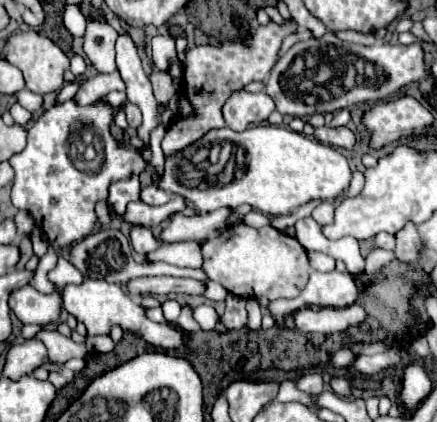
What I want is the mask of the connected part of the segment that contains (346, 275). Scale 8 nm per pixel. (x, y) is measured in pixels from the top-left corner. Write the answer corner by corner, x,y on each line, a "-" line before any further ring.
348,270
332,272
312,272
306,288
300,296
284,302
270,302
268,310
280,320
282,316
308,308
308,306
330,306
346,308
352,306
358,298
359,290
354,281
354,274

